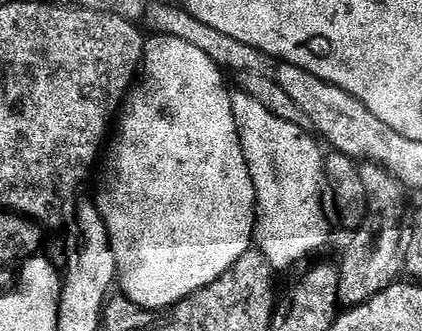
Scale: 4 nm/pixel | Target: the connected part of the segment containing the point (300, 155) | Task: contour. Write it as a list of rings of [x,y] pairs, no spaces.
[[[241,92],[231,93],[230,99],[258,201],[253,245],[275,271],[282,272],[309,254],[324,249],[332,233],[322,203],[324,150],[305,134],[307,131],[303,127],[272,116],[260,100],[252,100],[252,96]]]

